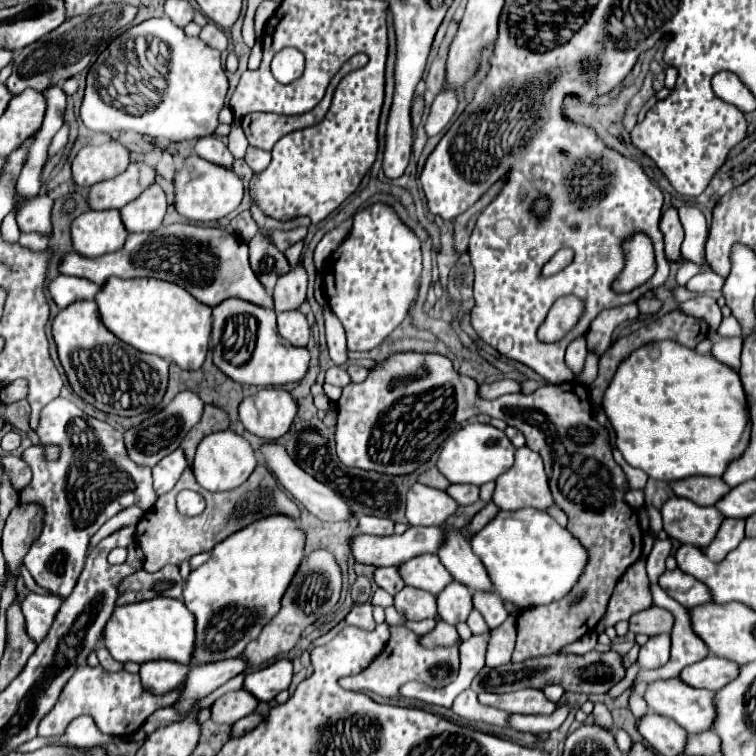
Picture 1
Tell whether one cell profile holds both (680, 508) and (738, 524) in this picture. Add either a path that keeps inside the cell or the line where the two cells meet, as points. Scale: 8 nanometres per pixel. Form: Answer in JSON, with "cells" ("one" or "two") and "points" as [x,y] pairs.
{"cells":"two","points":[[704,550],[716,538],[716,535],[720,530],[721,522],[725,518]]}

